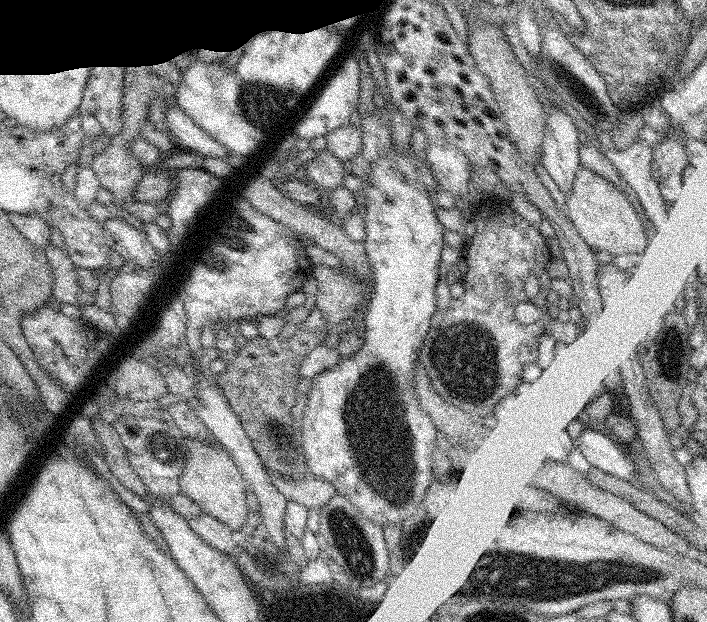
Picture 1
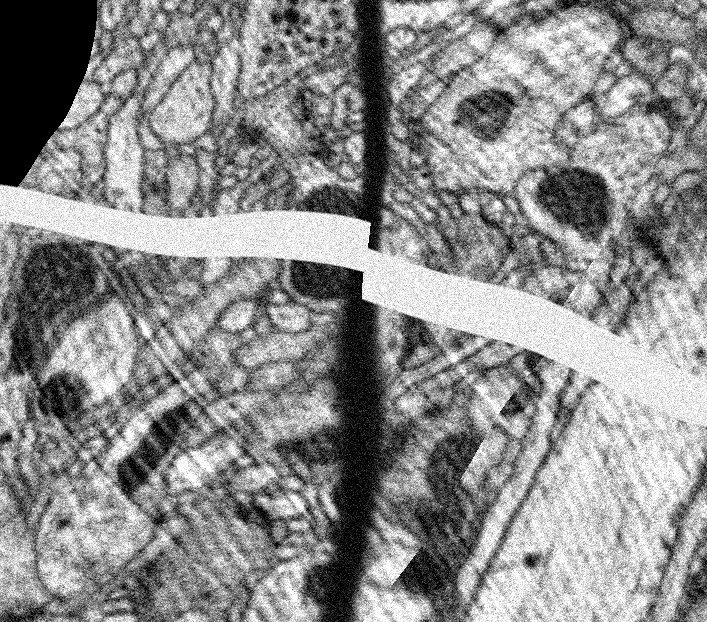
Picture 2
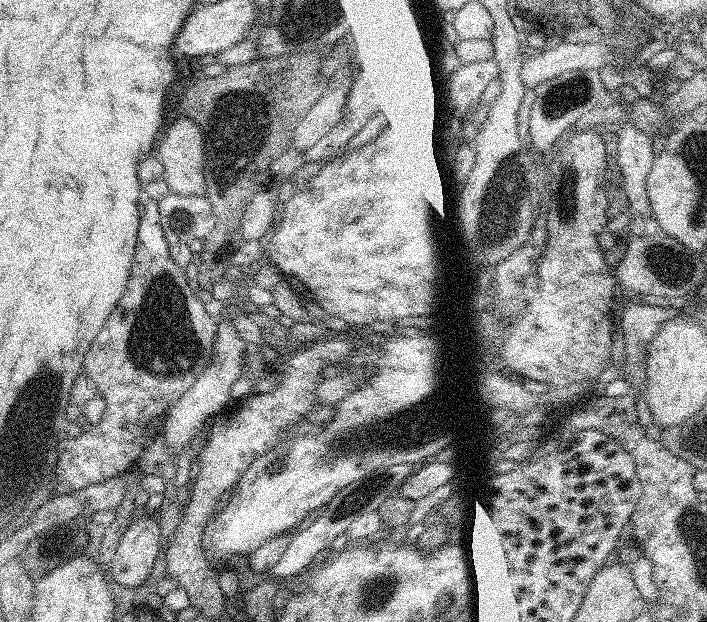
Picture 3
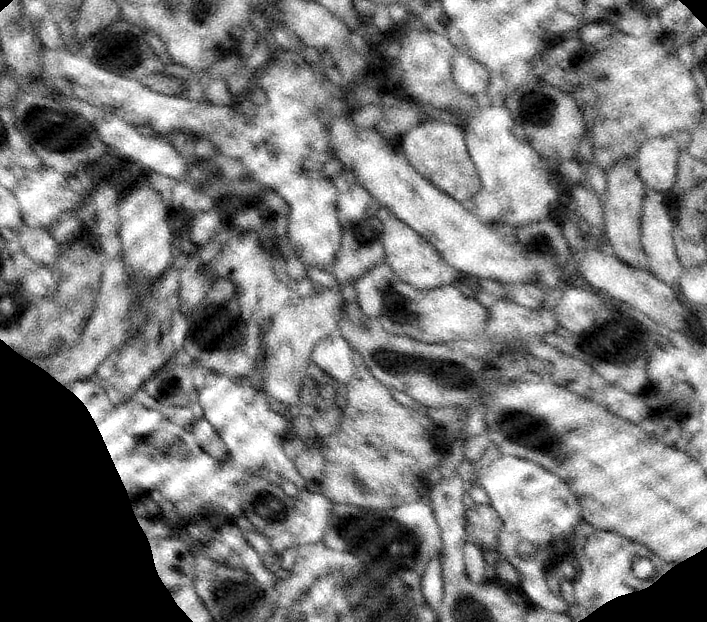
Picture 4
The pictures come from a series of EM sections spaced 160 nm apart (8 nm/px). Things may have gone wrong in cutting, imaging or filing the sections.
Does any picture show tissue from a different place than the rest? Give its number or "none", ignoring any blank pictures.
4

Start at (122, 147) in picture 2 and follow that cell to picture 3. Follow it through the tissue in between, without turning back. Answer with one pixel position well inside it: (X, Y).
(635, 154)

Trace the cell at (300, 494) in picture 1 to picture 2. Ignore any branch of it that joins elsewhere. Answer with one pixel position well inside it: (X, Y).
(538, 288)

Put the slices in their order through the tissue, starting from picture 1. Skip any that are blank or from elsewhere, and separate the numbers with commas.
1, 2, 3

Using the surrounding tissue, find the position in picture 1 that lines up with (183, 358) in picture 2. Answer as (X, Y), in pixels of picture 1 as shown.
(643, 491)

